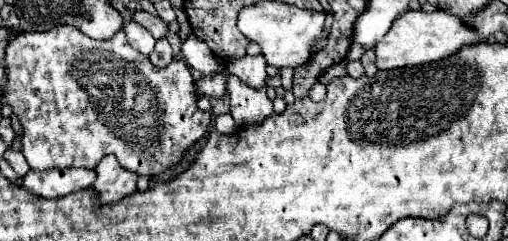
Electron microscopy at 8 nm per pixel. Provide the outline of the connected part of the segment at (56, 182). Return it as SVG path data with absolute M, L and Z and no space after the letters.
M50 169L50 171L28 171L22 179L22 187L44 199L58 199L74 191L92 187L96 181L94 169Z

